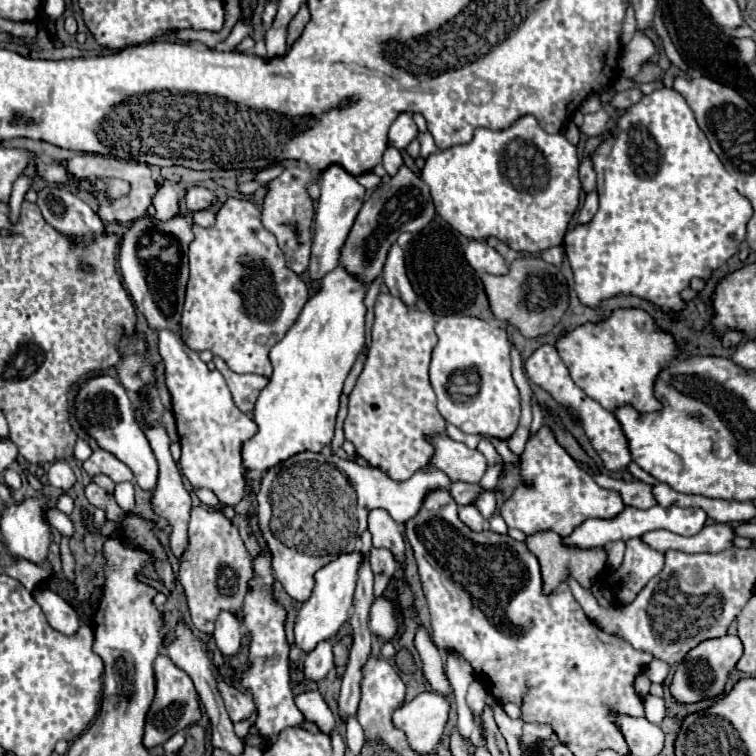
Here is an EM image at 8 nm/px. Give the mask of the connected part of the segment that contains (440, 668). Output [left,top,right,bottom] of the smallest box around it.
[410,604,452,696]

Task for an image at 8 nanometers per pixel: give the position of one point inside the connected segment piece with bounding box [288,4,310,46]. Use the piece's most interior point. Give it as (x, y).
(301, 19)

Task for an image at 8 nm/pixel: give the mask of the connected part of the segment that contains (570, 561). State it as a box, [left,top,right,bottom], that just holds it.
[526,530,604,594]

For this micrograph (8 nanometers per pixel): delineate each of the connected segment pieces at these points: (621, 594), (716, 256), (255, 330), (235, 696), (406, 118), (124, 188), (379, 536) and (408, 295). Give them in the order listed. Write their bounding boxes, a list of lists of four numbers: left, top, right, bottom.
[[606,538,664,602],[564,88,752,310],[180,198,308,376],[216,670,252,722],[388,112,418,150],[108,180,128,198],[368,510,406,584],[382,244,416,308]]

